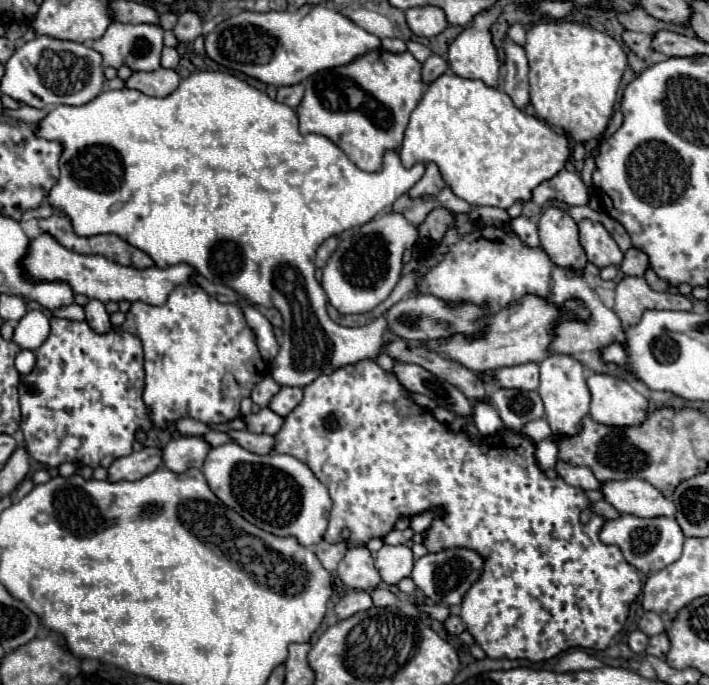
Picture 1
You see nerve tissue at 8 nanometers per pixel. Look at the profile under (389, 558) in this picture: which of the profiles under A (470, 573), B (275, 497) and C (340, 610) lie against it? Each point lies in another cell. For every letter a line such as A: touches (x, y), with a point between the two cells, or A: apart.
A: touches (412, 568)
B: apart
C: apart

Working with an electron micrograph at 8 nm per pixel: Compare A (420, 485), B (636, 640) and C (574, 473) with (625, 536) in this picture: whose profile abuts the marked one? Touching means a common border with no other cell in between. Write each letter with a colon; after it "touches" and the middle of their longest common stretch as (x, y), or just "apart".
A: touches (619, 548)
B: apart
C: apart

